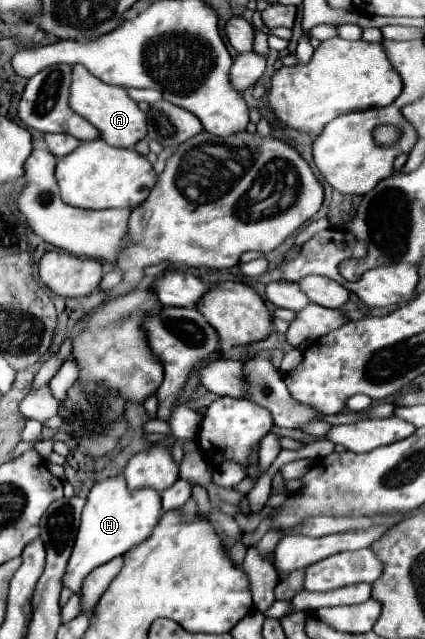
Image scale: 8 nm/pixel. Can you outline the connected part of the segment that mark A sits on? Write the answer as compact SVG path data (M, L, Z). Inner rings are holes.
M84 65L72 67L72 85L70 85L70 107L88 123L100 131L100 139L112 147L134 147L140 139L146 137L146 113L140 111L136 101L128 97L124 87L106 85L96 79Z

